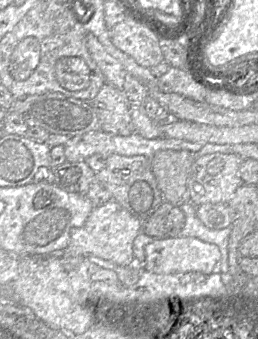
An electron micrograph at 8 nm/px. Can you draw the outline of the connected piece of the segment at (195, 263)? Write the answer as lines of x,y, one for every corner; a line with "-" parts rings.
177,236
172,238
154,239
145,246
143,267
156,274
175,274
200,272
210,274
219,269
221,253
217,245
202,241
195,237

